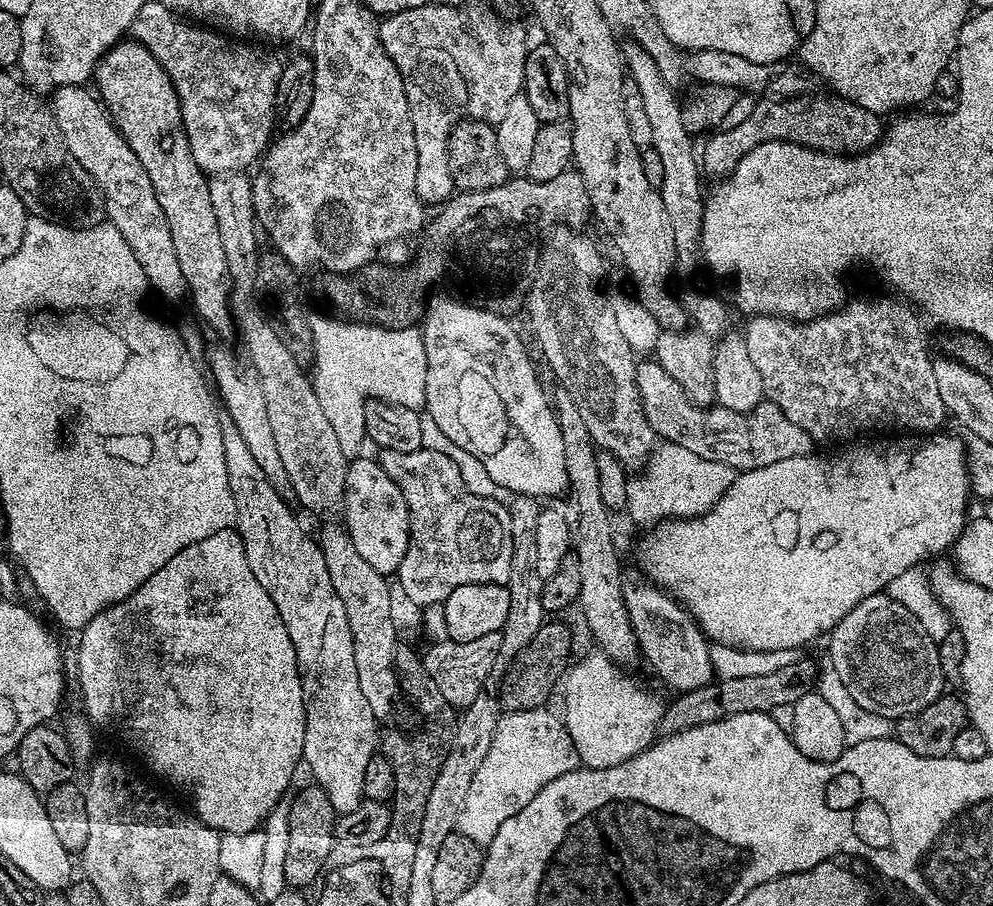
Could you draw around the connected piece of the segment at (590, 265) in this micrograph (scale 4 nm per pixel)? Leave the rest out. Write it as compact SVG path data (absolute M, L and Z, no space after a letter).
M557 226L547 233L538 252L538 267L532 276L526 313L532 319L541 354L548 359L553 374L560 379L559 387L568 392L574 406L578 406L578 414L582 414L582 422L586 422L592 443L601 453L608 453L613 459L619 460L625 469L640 470L652 453L658 437L646 418L638 394L637 357L626 343L626 337L618 331L614 310L610 310L607 295L602 291L602 281L606 276L604 260L595 242L584 234L583 231L567 226Z

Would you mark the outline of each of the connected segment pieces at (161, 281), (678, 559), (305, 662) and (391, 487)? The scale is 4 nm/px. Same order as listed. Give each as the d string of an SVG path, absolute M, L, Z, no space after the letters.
M75 84L51 93L50 107L58 122L58 130L62 130L62 138L66 138L66 150L78 158L82 170L86 170L100 188L107 223L113 224L118 234L126 238L126 246L134 250L134 258L138 258L138 264L146 274L149 289L164 300L185 299L188 284L178 267L178 254L170 238L170 226L166 222L166 214L162 214L162 206L158 206L154 186L150 178L146 178L146 170L142 170L138 154L130 150L112 123L112 117L104 111L103 103L88 90Z
M900 434L895 437L896 444L877 444L874 441L877 439L860 438L837 447L840 449L836 456L809 454L798 458L782 458L782 462L740 472L730 490L718 498L709 512L704 512L701 516L669 518L657 523L649 531L653 532L640 544L640 564L645 572L643 575L679 602L709 641L725 644L727 648L745 648L748 652L803 649L803 644L831 633L836 624L842 622L842 618L846 618L854 606L858 606L858 602L883 593L888 584L898 578L898 574L923 565L923 560L931 561L947 553L944 551L947 548L949 551L955 545L956 537L964 531L966 517L969 515L968 500L970 501L964 441L959 435L940 435L944 434Z
M225 423L223 429L226 478L236 507L234 528L240 533L246 562L254 570L258 586L270 594L286 626L286 634L294 642L306 710L302 760L312 771L316 779L313 781L330 798L330 806L334 806L336 813L349 812L364 799L362 778L370 758L378 752L378 717L358 686L346 606L342 606L342 598L338 598L338 590L330 582L330 570L326 570L326 558L319 543L304 533L295 514L268 481L265 465L254 458L235 423Z
M367 454L349 459L343 512L342 523L354 542L354 550L362 554L363 560L370 565L371 569L378 570L378 574L382 574L385 578L399 573L402 558L406 558L410 516L402 492L398 490L394 478L390 478L390 474L382 470L379 459L372 457L371 460Z

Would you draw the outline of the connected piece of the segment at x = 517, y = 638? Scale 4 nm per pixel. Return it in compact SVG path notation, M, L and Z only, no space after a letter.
M513 495L506 505L508 509L508 529L512 535L512 557L510 558L510 578L507 590L510 594L510 614L506 614L506 622L500 637L499 659L510 662L538 634L538 630L546 623L546 613L542 606L542 590L544 581L538 574L538 558L534 554L534 526L538 526L538 514L541 505L537 497Z

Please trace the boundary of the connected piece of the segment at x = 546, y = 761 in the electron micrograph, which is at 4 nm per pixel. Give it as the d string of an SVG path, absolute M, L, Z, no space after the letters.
M547 707L534 710L518 710L517 712L504 712L500 717L498 726L494 730L494 738L490 742L490 751L486 753L486 759L482 766L474 773L474 779L470 781L470 791L466 793L466 802L462 802L462 810L458 814L456 831L461 832L470 842L481 846L487 846L498 834L498 828L507 820L512 820L546 782L554 782L554 778L562 778L562 774L573 772L581 767L578 758L578 750L574 750L574 742L570 738L567 726L563 719Z

